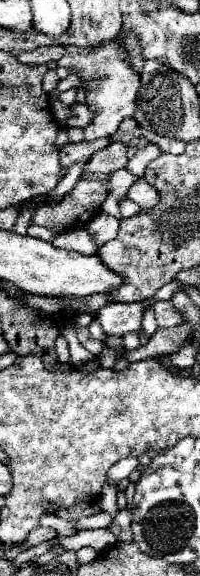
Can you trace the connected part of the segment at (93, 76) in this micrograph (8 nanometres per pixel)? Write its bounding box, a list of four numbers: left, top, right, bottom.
[58,52,140,142]

